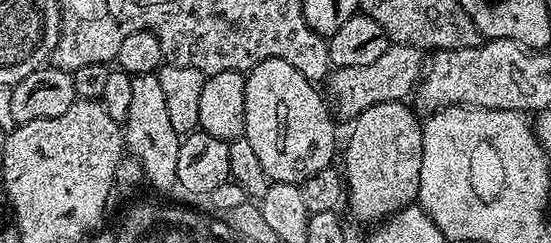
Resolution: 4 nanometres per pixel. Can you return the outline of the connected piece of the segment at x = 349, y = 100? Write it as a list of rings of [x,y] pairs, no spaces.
[[[389,44],[386,52],[370,64],[358,64],[358,68],[335,67],[326,82],[327,93],[330,98],[332,93],[331,101],[334,106],[336,101],[337,111],[340,109],[348,120],[355,120],[359,114],[366,112],[366,108],[374,108],[374,104],[407,99],[415,91],[425,70],[425,51],[406,44]]]

